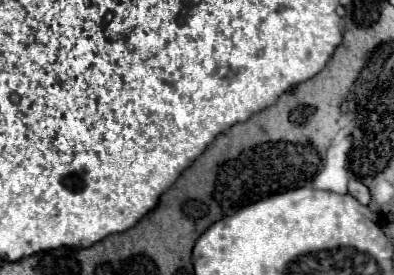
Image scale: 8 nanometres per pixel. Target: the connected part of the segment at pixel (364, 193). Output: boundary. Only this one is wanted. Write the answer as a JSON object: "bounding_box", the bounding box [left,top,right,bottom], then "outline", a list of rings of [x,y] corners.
{"bounding_box":[349,179,371,205],"outline":[[[351,179],[349,181],[349,195],[353,195],[355,199],[359,199],[363,205],[369,205],[369,201],[371,201],[371,191],[369,191],[369,187],[365,187],[361,181],[357,181],[357,179]]]}

